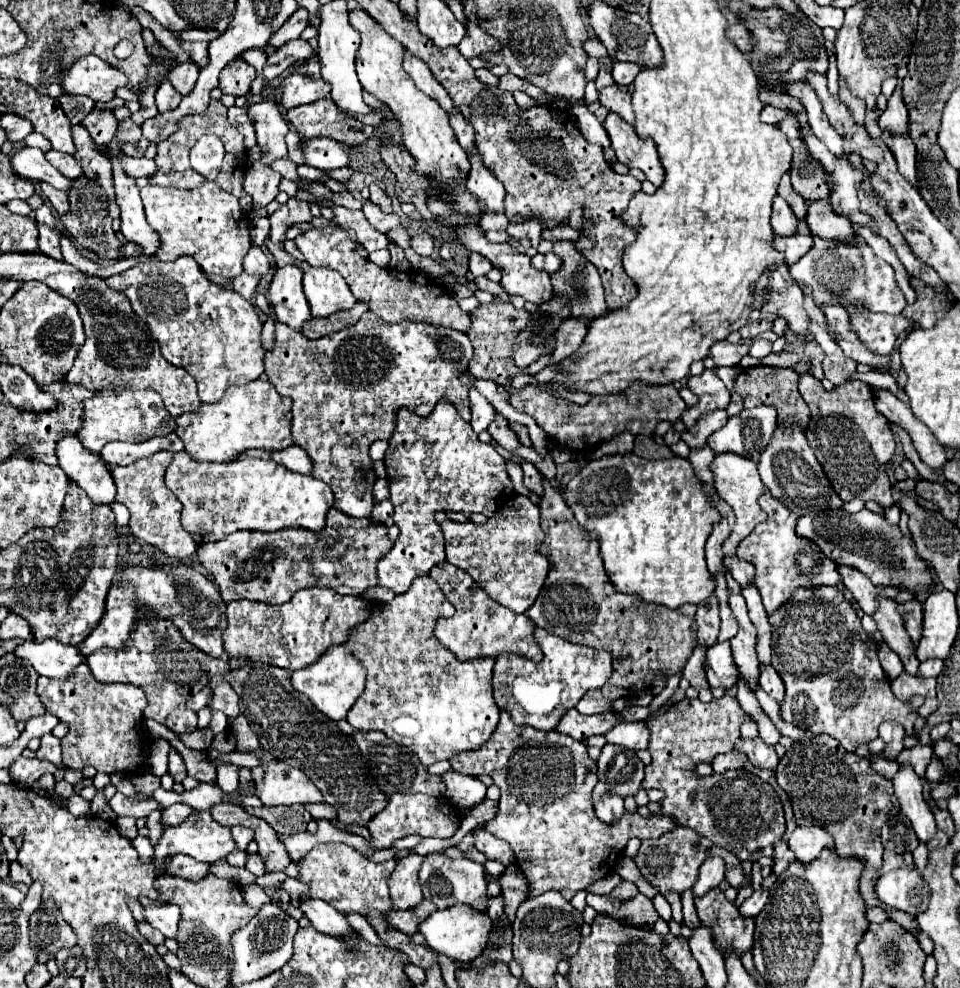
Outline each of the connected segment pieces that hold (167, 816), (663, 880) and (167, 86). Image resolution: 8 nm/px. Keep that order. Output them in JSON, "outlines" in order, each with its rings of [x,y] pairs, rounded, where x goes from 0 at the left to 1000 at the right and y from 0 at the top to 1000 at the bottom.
{"outlines":[[[[179,814],[169,820],[169,834],[171,836],[183,836],[185,832],[192,832],[198,826],[200,818],[194,814]]],[[[708,836],[690,844],[683,850],[669,850],[669,856],[667,856],[660,872],[663,872],[665,881],[669,883],[669,887],[679,897],[694,899],[694,901],[685,901],[685,903],[690,903],[690,905],[694,905],[694,903],[710,905],[713,901],[719,901],[721,895],[727,891],[727,879],[740,866],[750,866],[756,872],[756,893],[763,899],[771,901],[775,897],[781,897],[781,891],[777,893],[777,885],[775,885],[769,868],[765,868],[765,864],[760,864],[760,860],[752,860],[752,858],[740,854],[738,848],[731,848],[731,846],[723,844],[721,840],[715,840],[715,838],[708,838]]],[[[173,81],[165,87],[165,93],[163,93],[163,107],[165,107],[165,113],[175,113],[179,109],[183,109],[188,105],[190,97],[181,93],[179,85]]]]}

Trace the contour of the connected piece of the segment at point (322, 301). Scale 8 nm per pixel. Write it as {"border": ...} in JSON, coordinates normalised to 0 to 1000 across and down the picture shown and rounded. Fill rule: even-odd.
{"border":[[[321,271],[317,275],[317,298],[329,322],[365,314],[371,306],[356,277],[344,271]]]}

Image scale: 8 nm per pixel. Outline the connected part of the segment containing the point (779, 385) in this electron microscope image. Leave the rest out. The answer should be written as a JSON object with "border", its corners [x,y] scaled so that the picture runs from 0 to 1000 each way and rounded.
{"border":[[[785,370],[769,379],[769,383],[765,385],[765,395],[775,403],[777,413],[806,411],[810,417],[810,427],[815,427],[815,431],[835,431],[840,435],[840,429],[844,427],[844,415],[831,397],[831,383],[833,379],[829,379],[825,372]]]}

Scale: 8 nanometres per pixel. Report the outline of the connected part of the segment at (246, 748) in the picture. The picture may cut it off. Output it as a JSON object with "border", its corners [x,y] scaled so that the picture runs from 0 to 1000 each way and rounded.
{"border":[[[252,723],[244,729],[240,729],[240,739],[246,745],[246,759],[248,761],[263,761],[263,759],[271,757],[271,749],[269,749],[267,741],[260,737],[258,729]]]}

